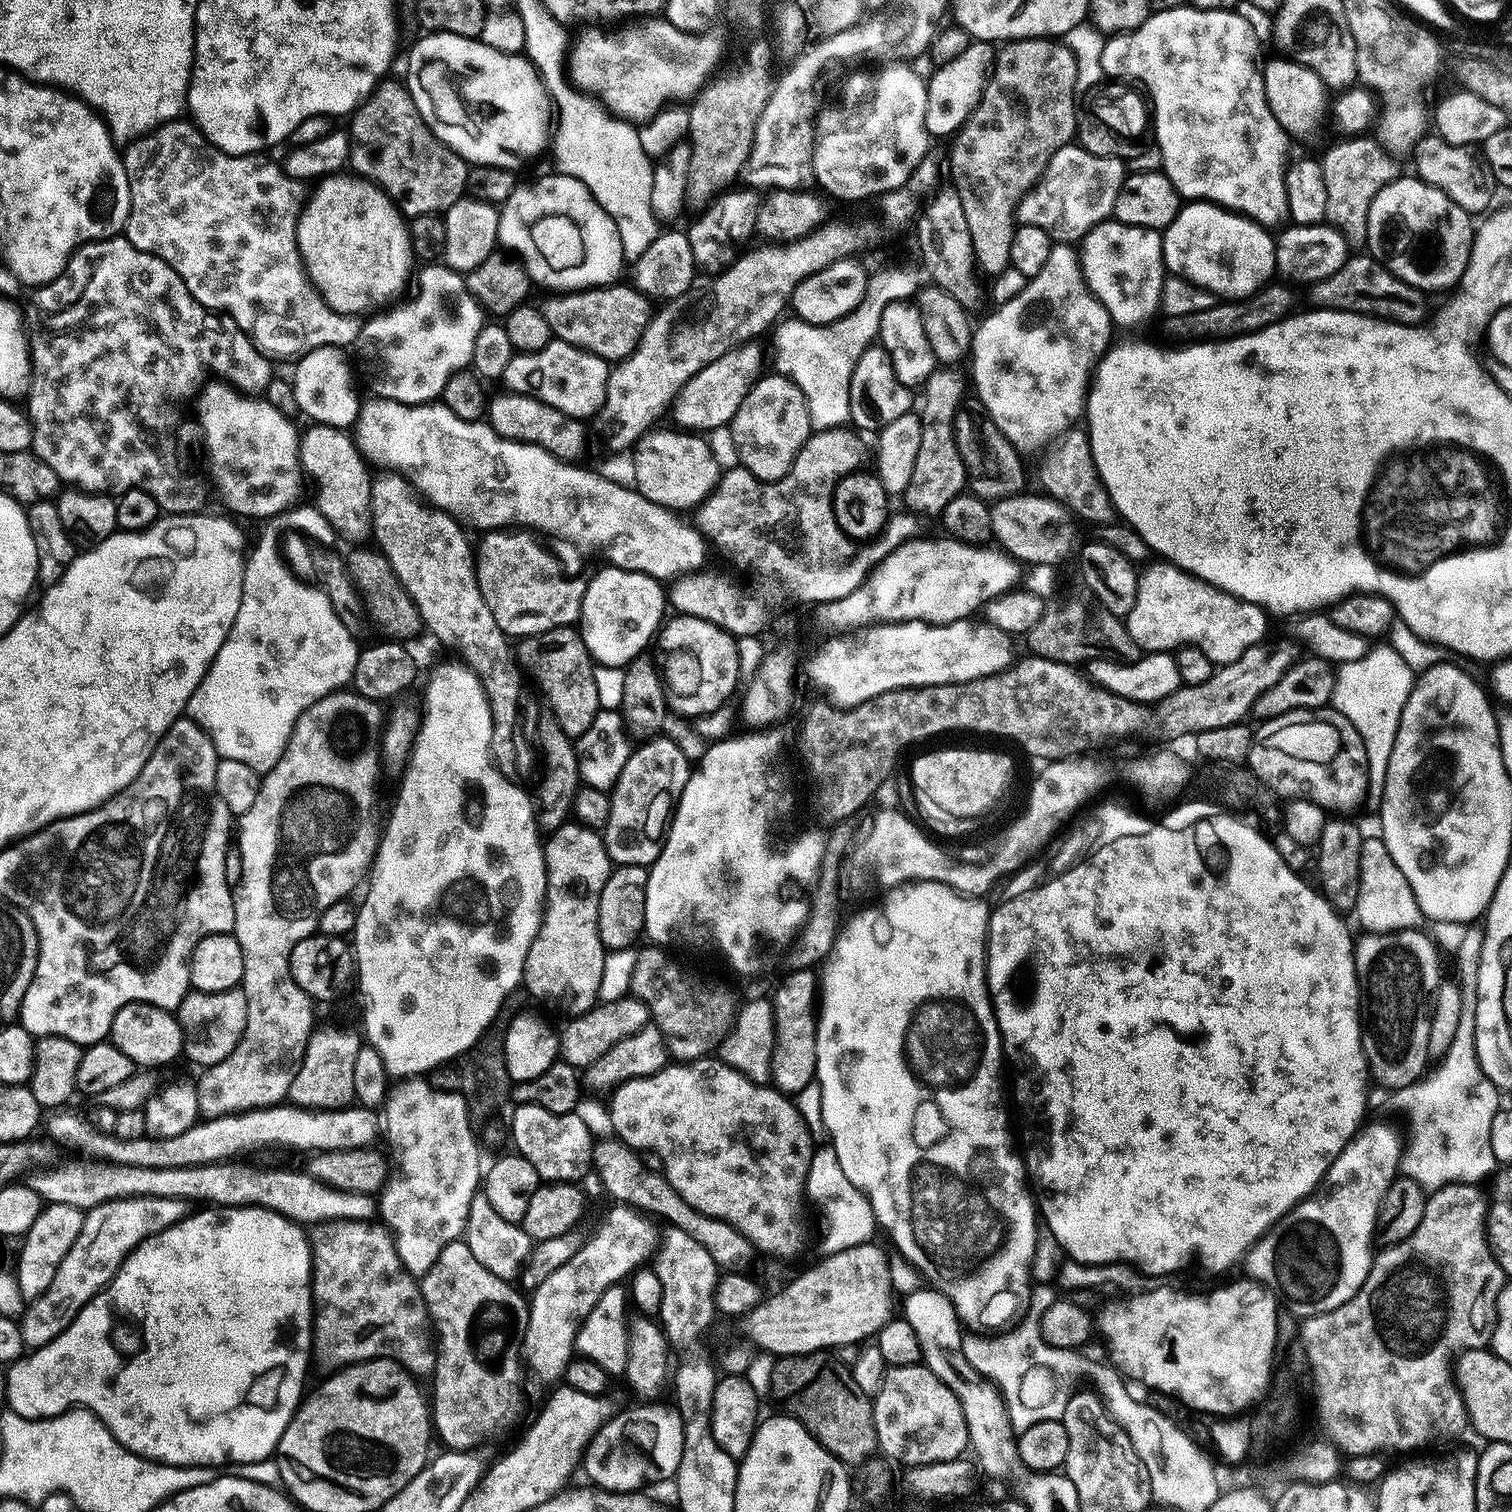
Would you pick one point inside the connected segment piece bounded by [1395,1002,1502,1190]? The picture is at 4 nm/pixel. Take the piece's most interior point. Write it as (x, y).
(1454, 1100)

